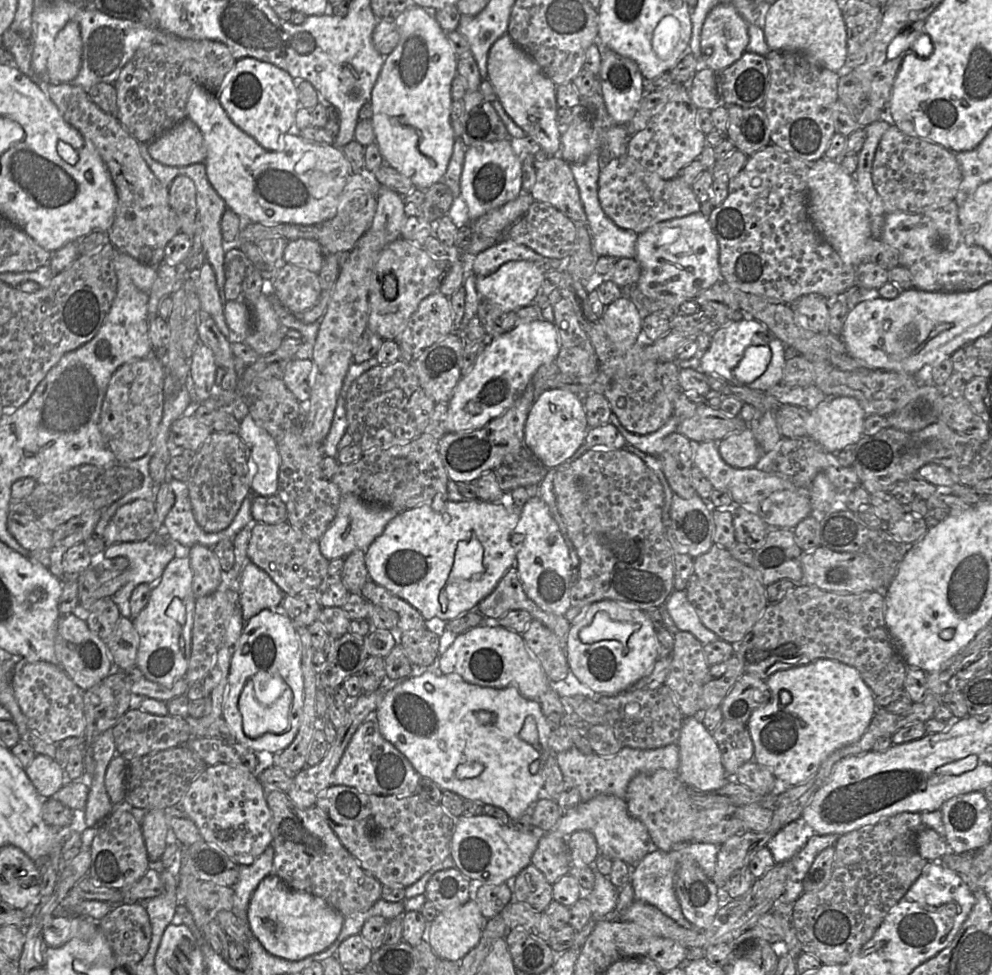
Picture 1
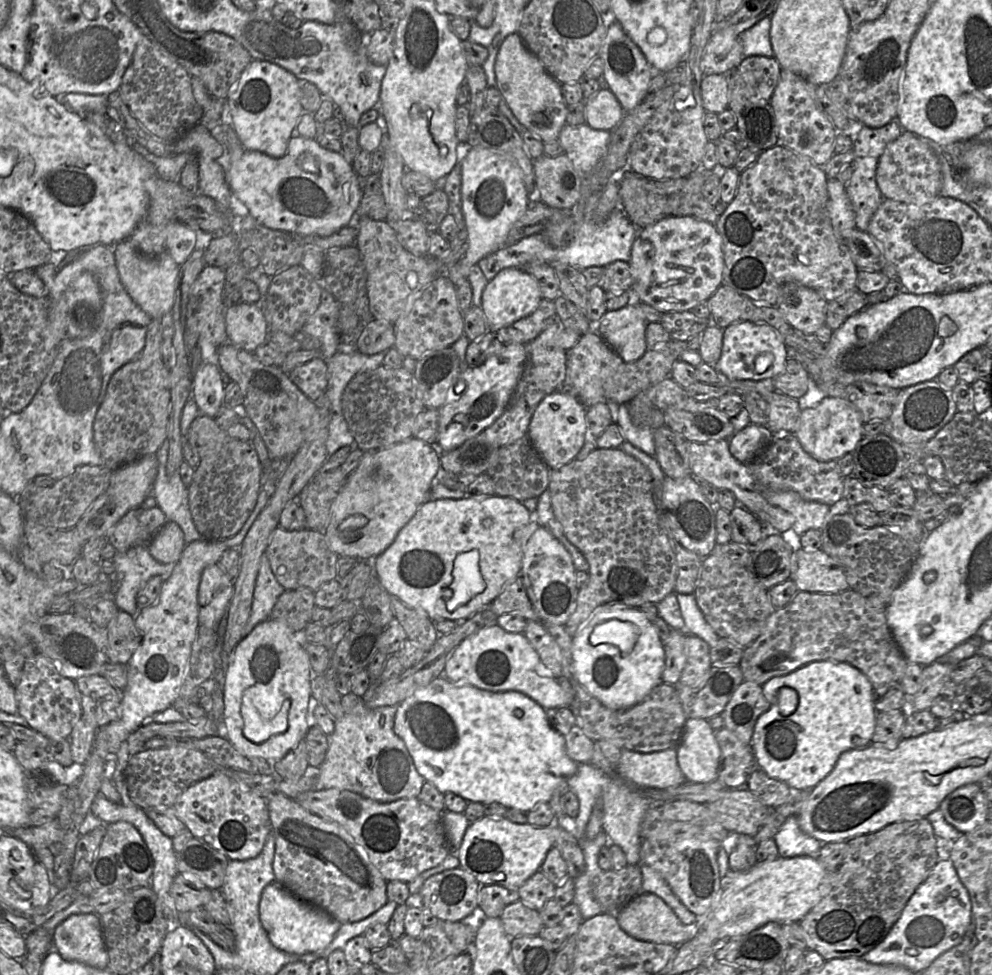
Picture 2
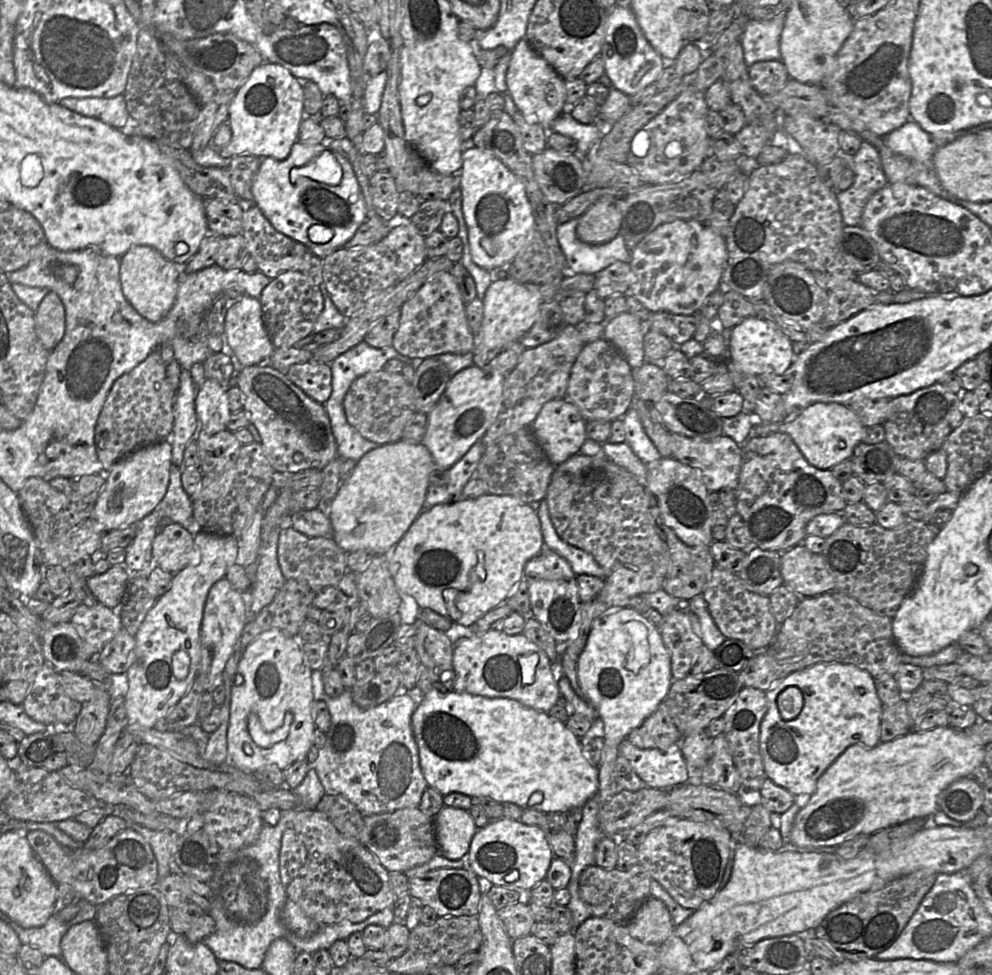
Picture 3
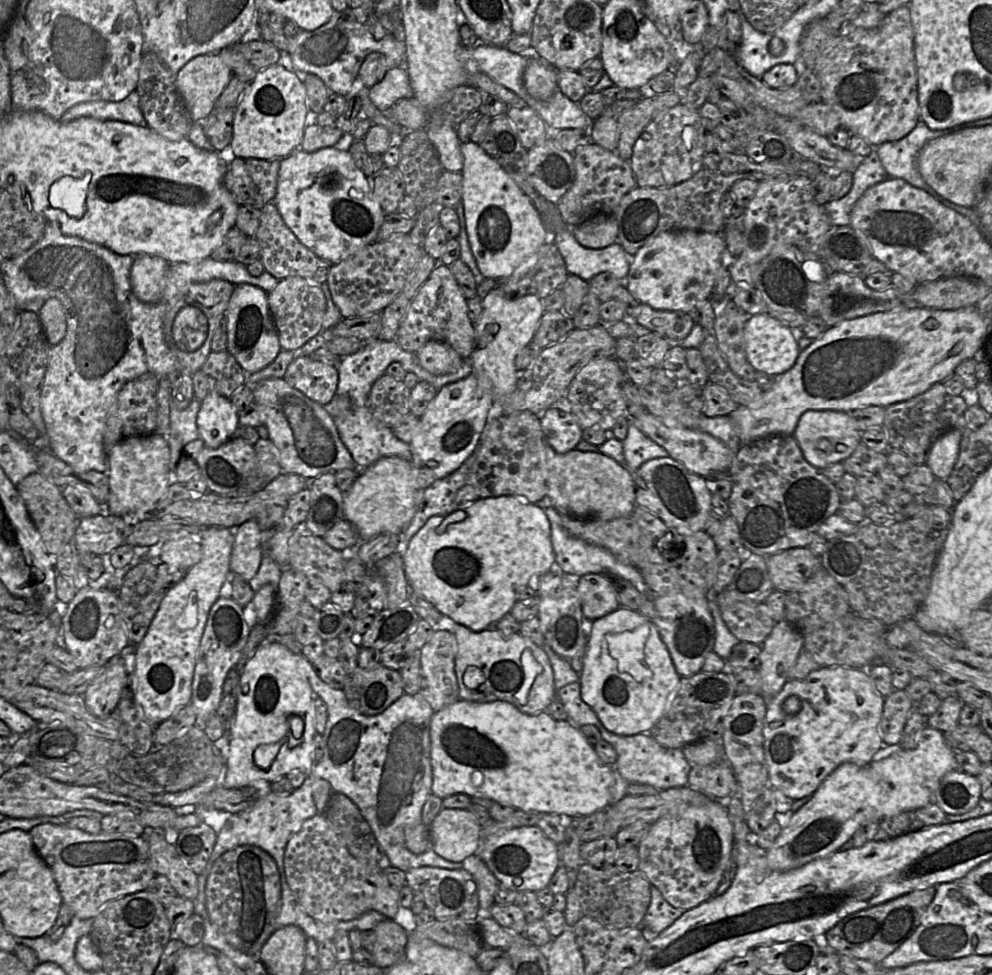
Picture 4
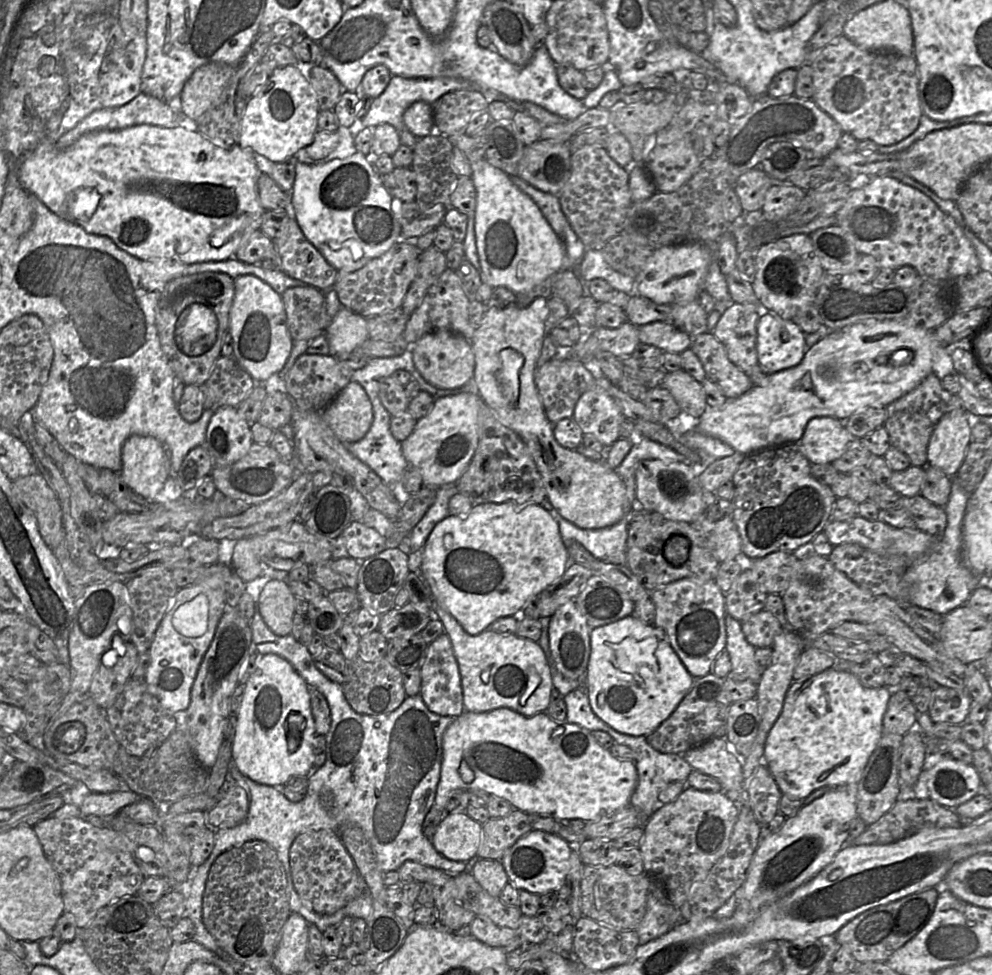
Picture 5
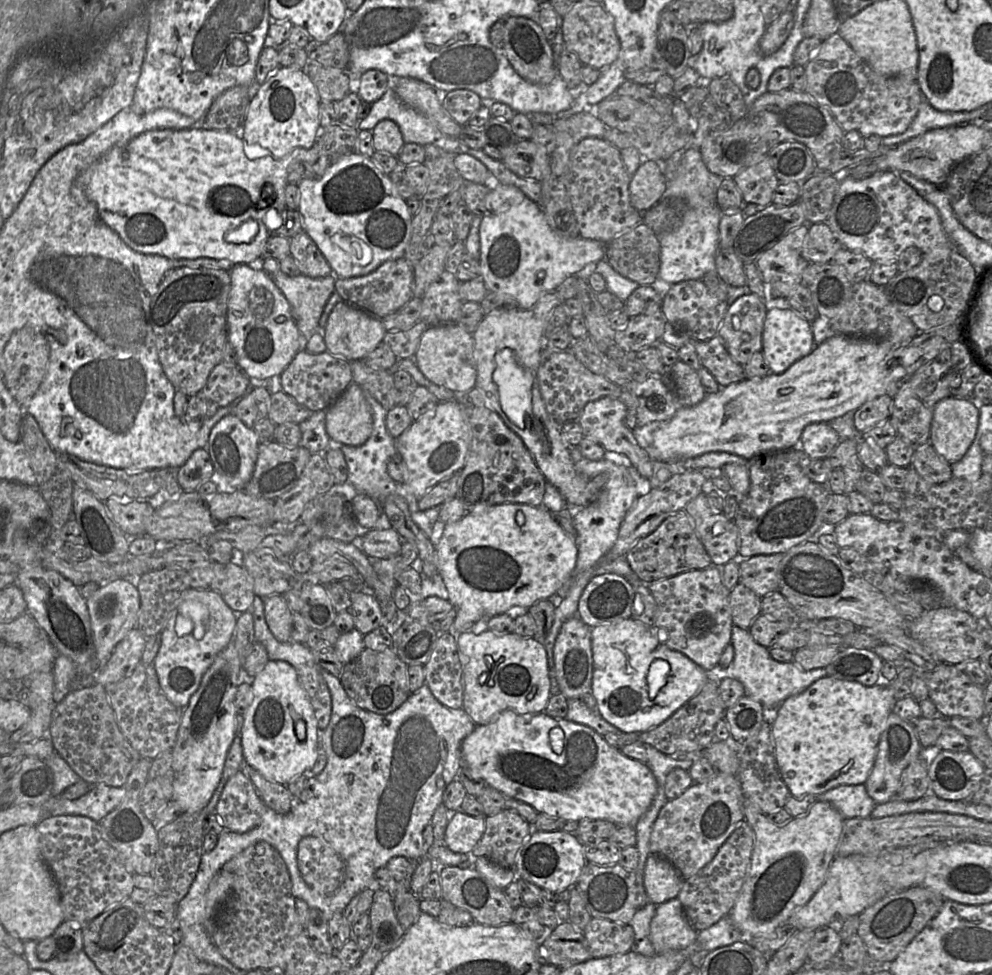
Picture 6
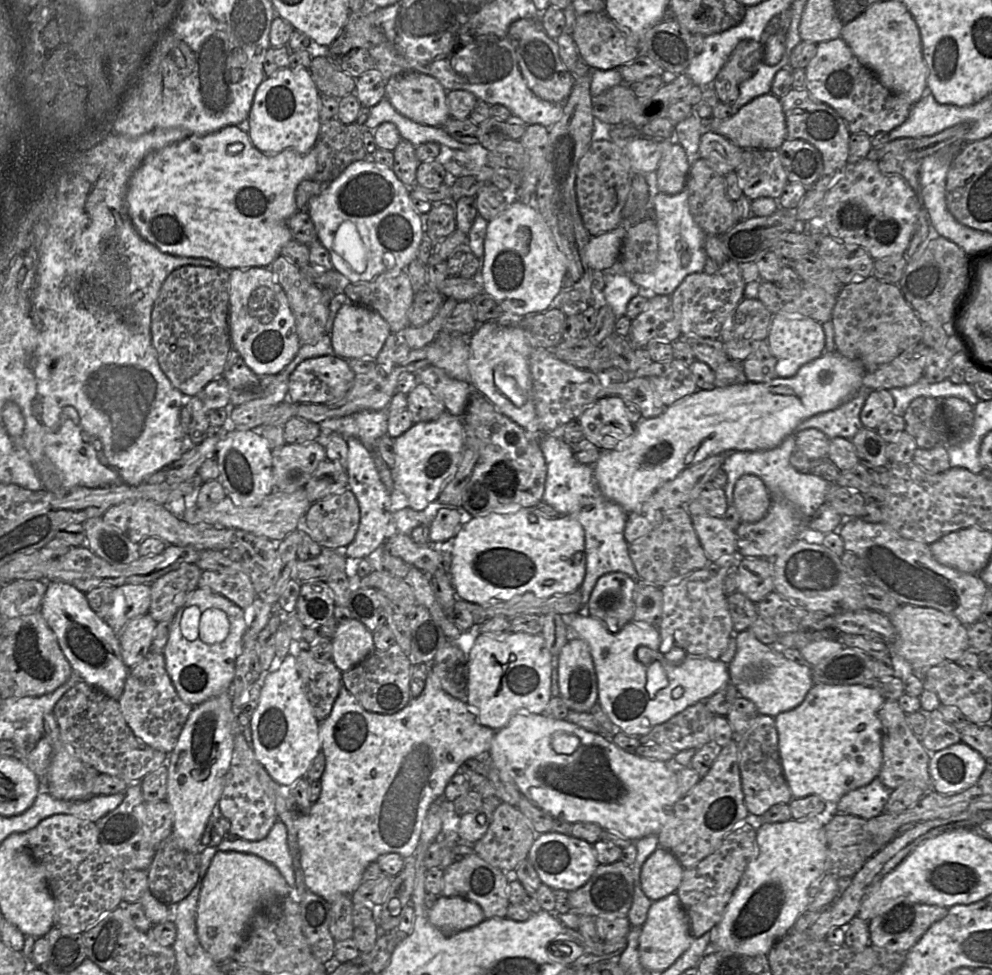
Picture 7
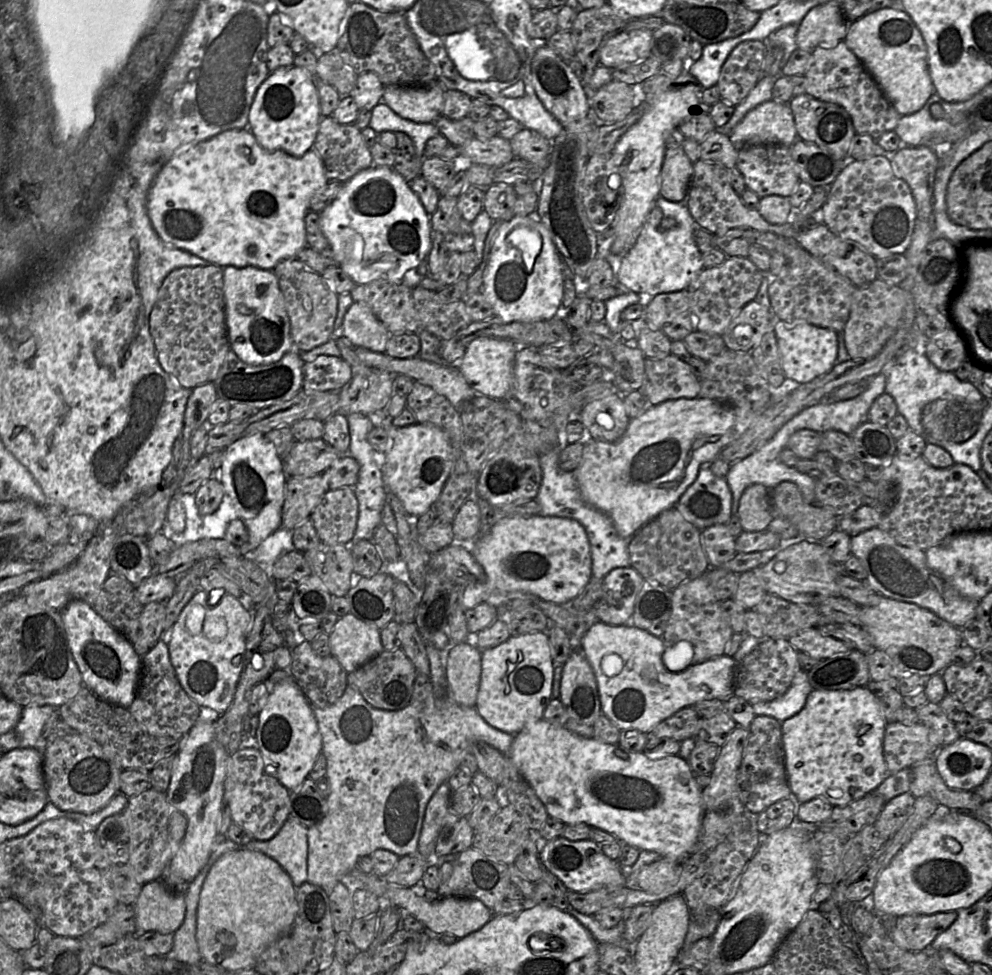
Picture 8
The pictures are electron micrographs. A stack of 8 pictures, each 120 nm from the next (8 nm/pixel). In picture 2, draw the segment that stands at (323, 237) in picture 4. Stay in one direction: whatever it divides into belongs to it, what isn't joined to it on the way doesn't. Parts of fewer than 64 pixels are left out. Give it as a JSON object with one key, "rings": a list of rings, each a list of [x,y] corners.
{"rings":[[[291,137],[287,152],[281,158],[273,158],[259,151],[245,150],[238,160],[230,162],[225,149],[223,156],[216,161],[224,169],[232,195],[245,205],[249,215],[268,228],[296,236],[329,236],[354,221],[362,197],[362,180],[341,152],[325,149],[314,139]]]}

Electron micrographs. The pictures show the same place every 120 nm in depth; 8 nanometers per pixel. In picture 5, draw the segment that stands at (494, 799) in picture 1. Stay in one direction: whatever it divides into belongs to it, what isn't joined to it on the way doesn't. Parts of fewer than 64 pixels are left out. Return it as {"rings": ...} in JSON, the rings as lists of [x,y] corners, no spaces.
{"rings":[[[498,708],[487,712],[464,711],[454,718],[447,727],[442,739],[442,764],[440,780],[436,790],[434,806],[445,809],[452,793],[456,790],[482,790],[489,795],[495,795],[507,800],[514,809],[525,813],[546,814],[554,819],[581,819],[583,821],[597,821],[604,816],[609,816],[620,808],[630,803],[631,795],[637,784],[637,770],[634,762],[623,761],[615,758],[608,749],[603,748],[593,737],[591,731],[568,721],[556,721],[545,712],[533,716],[525,716],[510,708]]]}

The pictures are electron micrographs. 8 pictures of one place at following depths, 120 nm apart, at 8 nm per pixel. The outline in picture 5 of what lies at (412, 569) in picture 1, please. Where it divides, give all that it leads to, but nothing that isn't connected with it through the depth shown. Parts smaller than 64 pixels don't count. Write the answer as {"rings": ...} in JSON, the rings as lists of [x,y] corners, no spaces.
{"rings":[[[513,501],[475,504],[466,515],[448,516],[437,523],[421,550],[420,574],[462,628],[478,635],[500,617],[518,618],[529,597],[539,595],[564,574],[568,557],[559,525],[542,505]]]}

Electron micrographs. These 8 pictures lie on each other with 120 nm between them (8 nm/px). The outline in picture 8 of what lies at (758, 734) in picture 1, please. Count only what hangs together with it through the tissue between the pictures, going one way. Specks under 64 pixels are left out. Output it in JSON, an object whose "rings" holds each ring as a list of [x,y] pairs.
{"rings":[[[866,687],[813,689],[803,709],[781,723],[792,798],[800,804],[819,797],[834,807],[845,806],[875,791],[888,775],[883,753],[886,724],[880,699]]]}

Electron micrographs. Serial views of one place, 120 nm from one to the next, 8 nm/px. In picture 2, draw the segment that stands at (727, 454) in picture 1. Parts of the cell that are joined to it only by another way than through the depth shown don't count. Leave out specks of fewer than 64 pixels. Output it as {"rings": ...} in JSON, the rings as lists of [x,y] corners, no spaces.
{"rings":[[[750,423],[729,438],[729,450],[741,463],[751,463],[775,436],[767,426]]]}

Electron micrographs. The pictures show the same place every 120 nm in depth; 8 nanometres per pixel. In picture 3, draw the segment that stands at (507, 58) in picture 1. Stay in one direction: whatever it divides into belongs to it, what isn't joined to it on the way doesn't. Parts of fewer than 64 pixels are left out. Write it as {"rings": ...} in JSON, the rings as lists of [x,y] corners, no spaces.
{"rings":[[[521,39],[511,51],[506,72],[507,91],[528,123],[539,123],[548,131],[567,108],[565,81],[529,44]]]}

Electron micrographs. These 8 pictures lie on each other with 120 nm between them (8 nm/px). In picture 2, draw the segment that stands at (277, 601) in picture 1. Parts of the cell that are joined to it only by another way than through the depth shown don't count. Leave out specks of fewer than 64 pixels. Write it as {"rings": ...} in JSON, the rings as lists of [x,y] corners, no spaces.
{"rings":[[[264,553],[260,560],[259,571],[255,583],[250,617],[242,633],[247,636],[254,627],[269,619],[278,597],[285,591],[272,572],[270,562]]]}

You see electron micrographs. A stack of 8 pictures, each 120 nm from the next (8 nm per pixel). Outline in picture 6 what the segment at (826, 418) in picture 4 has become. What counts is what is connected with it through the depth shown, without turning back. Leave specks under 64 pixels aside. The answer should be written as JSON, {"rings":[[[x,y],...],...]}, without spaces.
{"rings":[[[811,423],[804,428],[798,447],[812,459],[825,459],[840,441],[839,435],[828,423]]]}

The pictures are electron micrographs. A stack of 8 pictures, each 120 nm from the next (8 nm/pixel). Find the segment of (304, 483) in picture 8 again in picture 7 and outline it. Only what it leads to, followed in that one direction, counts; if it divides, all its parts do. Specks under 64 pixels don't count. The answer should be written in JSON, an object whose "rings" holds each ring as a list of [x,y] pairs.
{"rings":[[[304,488],[290,493],[273,490],[259,505],[254,507],[237,506],[226,496],[222,501],[208,508],[197,506],[194,511],[186,509],[181,518],[191,524],[205,522],[214,527],[241,529],[268,539],[283,540],[289,533],[300,529],[310,505],[311,502],[307,498]]]}

